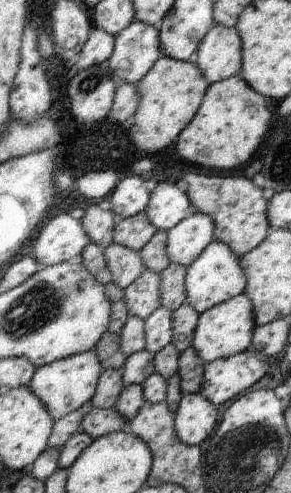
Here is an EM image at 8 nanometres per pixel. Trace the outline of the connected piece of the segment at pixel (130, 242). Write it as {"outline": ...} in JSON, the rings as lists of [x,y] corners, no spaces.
{"outline":[[[144,212],[139,213],[117,220],[113,231],[113,243],[138,251],[157,231],[157,228],[149,222],[147,215]]]}

